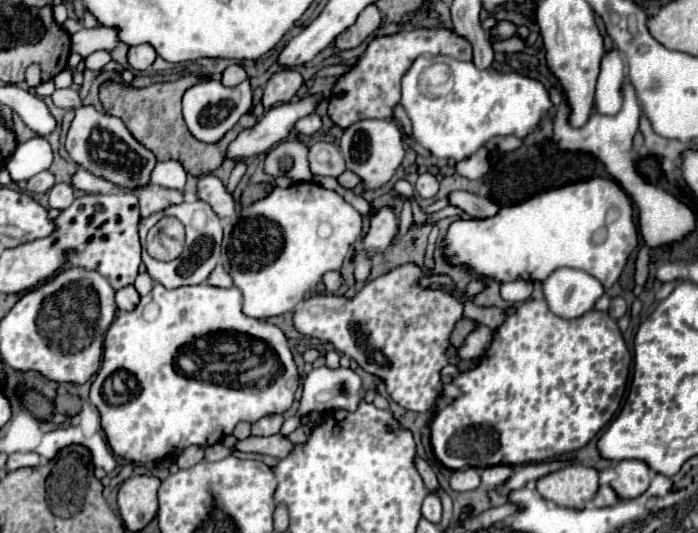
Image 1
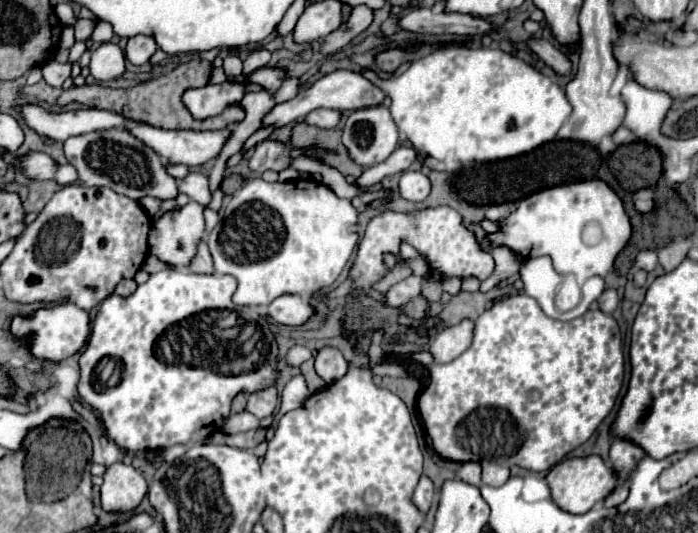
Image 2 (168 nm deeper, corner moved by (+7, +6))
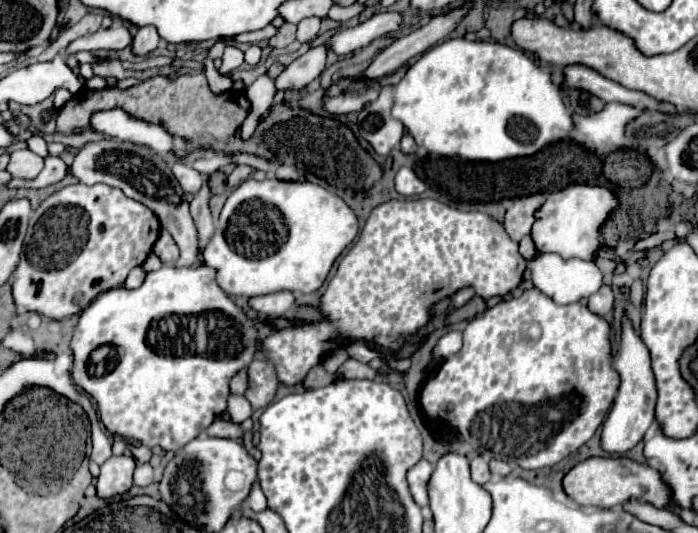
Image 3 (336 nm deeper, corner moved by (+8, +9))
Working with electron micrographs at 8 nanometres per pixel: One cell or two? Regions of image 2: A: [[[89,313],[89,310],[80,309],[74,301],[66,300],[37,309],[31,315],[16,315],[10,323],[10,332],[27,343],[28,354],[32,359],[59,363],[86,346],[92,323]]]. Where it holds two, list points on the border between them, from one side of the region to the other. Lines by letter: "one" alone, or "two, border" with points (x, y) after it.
A: one

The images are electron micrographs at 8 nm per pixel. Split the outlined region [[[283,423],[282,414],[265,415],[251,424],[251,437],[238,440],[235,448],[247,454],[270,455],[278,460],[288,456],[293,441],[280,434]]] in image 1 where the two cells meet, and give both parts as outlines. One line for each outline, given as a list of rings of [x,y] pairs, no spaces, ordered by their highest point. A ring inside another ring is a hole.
[[[282,414],[265,415],[251,424],[251,436],[269,436],[280,433],[280,427],[284,423]]]
[[[280,433],[262,437],[251,436],[246,439],[238,440],[235,448],[237,451],[242,451],[243,453],[270,455],[279,460],[288,456],[288,453],[292,451],[293,441]]]

